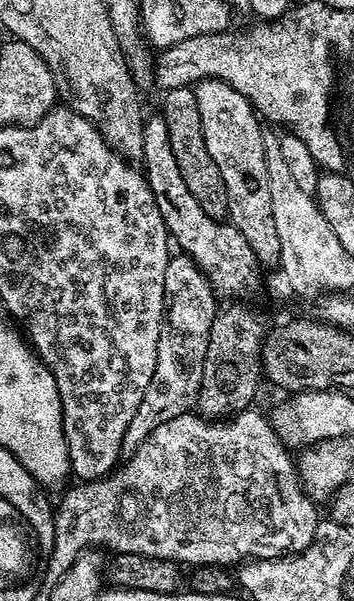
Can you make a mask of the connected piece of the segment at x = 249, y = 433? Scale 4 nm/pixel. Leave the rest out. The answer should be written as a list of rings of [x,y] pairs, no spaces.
[[[255,407],[242,409],[240,413],[226,419],[208,419],[195,411],[178,415],[177,418],[161,424],[161,427],[157,427],[151,437],[137,447],[134,454],[128,456],[118,468],[108,473],[107,476],[84,480],[79,483],[76,489],[69,490],[54,506],[55,542],[53,543],[53,551],[47,560],[47,570],[43,576],[47,581],[47,585],[58,583],[66,571],[69,570],[69,567],[73,566],[74,560],[77,559],[79,553],[96,547],[102,547],[104,550],[111,549],[110,551],[114,551],[116,554],[132,552],[133,555],[155,556],[157,559],[178,562],[183,567],[199,565],[235,567],[240,563],[249,561],[273,559],[288,553],[300,553],[302,549],[309,547],[309,543],[315,538],[321,514],[315,510],[316,502],[303,489],[299,470],[293,457],[284,456],[284,452],[288,448],[283,445],[281,439],[275,433],[270,420],[264,414],[262,417],[257,409]]]

